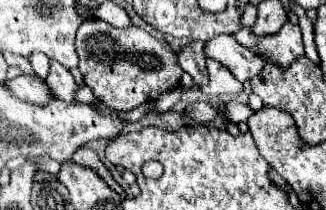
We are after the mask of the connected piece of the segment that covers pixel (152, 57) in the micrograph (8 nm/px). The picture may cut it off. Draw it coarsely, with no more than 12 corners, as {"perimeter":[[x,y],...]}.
{"perimeter":[[100,19],[78,29],[78,69],[130,111],[176,89],[170,45]]}

